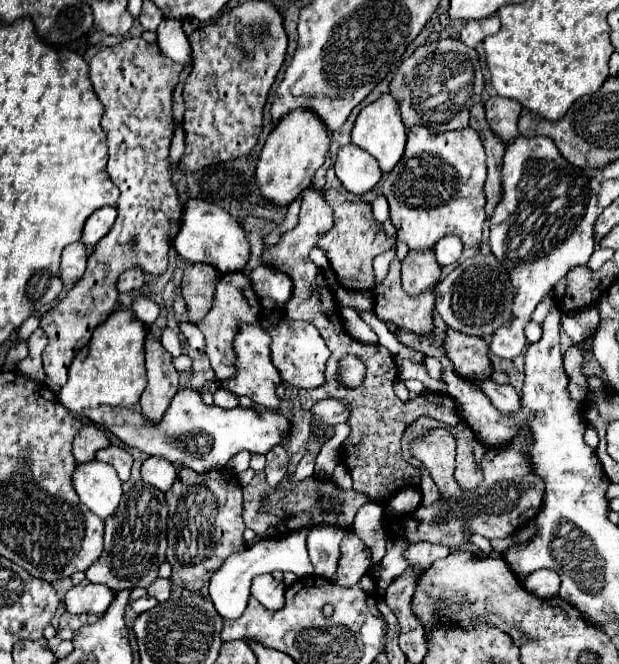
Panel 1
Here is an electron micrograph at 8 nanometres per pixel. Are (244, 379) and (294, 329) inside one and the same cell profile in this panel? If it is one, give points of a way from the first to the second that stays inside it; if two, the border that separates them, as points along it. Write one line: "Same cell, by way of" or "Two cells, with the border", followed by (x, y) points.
Two cells, with the border (260, 321), (261, 326), (272, 338), (270, 347), (271, 362), (279, 371), (282, 383)

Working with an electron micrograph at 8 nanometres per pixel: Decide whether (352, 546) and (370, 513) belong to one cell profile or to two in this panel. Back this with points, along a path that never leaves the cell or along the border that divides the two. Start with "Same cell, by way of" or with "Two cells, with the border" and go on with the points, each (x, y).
Two cells, with the border (352, 529), (365, 543), (366, 549), (370, 551), (372, 565)

